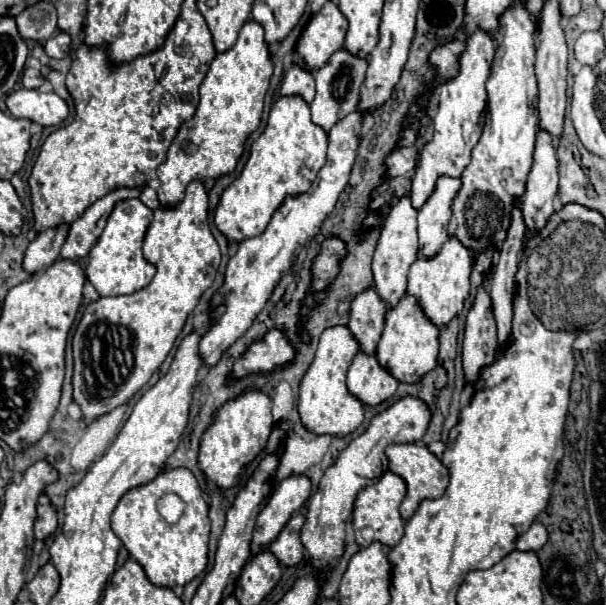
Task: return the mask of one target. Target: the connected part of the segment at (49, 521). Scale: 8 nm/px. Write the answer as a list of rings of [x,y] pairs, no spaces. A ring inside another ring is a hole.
[[[39,505],[37,507],[37,519],[35,519],[35,537],[47,539],[57,529],[57,513],[51,505]]]

